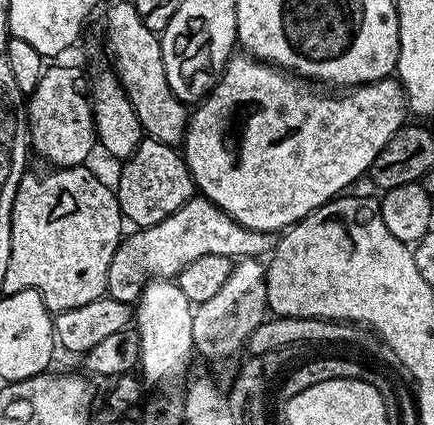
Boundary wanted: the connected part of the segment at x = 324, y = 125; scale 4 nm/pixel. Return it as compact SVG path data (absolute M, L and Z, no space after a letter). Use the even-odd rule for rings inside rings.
M233 55L228 58L228 65L225 67L224 72L221 73L219 81L216 82L216 88L212 90L211 93L208 94L207 97L204 98L203 101L199 102L195 106L194 112L191 114L190 120L188 122L188 128L184 134L184 139L182 142L182 156L185 163L188 164L188 170L192 172L192 180L194 182L195 188L199 190L203 196L207 197L208 200L214 202L220 210L226 214L227 217L232 218L233 221L236 222L237 225L240 225L244 229L253 229L254 231L262 231L263 233L275 234L277 232L276 229L280 229L279 231L287 230L289 227L293 225L297 225L299 221L301 221L306 215L310 215L317 209L318 207L322 207L327 203L327 201L335 201L337 197L341 196L345 191L351 190L348 189L352 184L355 183L356 180L359 179L360 176L367 174L369 170L372 168L372 164L374 163L374 159L378 159L378 155L382 151L382 147L386 147L386 143L390 143L390 139L399 129L404 128L406 122L410 117L410 110L408 108L408 97L404 94L404 88L401 87L399 80L395 76L383 77L380 81L372 81L368 85L358 85L352 88L349 88L347 91L341 92L344 93L341 97L331 97L328 93L319 93L317 86L313 84L313 82L303 78L296 76L295 73L291 71L285 71L282 69L277 69L275 65L266 65L263 61L257 61L255 57L249 57L247 55Z

